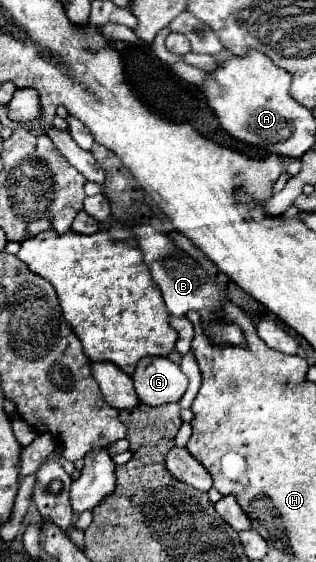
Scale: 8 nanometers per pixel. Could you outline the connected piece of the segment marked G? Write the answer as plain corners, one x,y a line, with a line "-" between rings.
145,356
137,362
133,384
141,404
163,406
179,402
187,388
187,376
169,358

